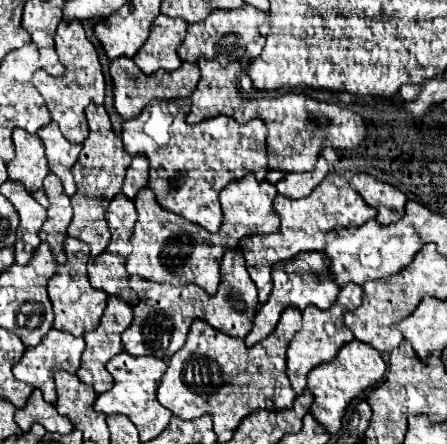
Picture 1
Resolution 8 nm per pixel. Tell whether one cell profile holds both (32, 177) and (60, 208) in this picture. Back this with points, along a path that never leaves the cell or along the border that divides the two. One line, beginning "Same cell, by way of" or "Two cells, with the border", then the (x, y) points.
Two cells, with the border (46, 208), (49, 208), (50, 203), (47, 194), (44, 190), (44, 180), (47, 178), (47, 175), (49, 175), (50, 172)

